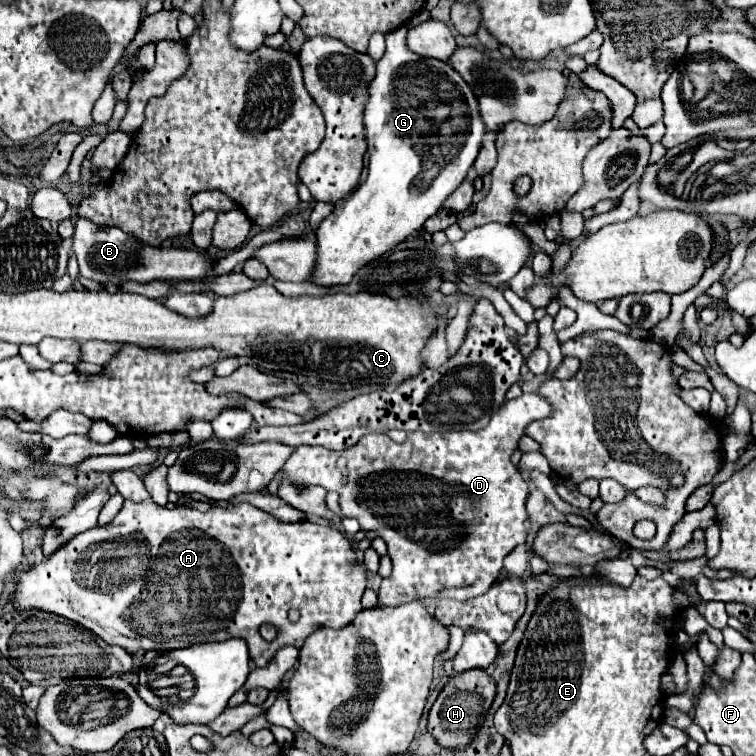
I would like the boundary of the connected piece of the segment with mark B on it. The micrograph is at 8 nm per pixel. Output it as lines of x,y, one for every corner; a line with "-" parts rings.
78,218
74,224
72,250
76,252
80,274
84,278
96,282
112,282
116,286
122,284
124,280
136,280
136,282
202,280
208,272
208,258
200,256
194,250
150,248
146,244
140,244
134,236
128,236
120,228
100,228
84,218

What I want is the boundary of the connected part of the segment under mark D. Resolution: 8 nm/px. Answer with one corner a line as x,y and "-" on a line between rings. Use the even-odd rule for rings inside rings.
532,392
508,400
496,414
492,414
490,424
476,432
408,432
408,438
402,444
396,444
386,434
366,434
358,440
358,444
340,452
322,446
298,446
268,490
270,494
276,494
284,476
298,488
318,484
326,490
334,490
340,494
340,508
346,518
356,518
362,530
374,530
386,540
388,556
392,560
392,574
380,584
380,606
400,606
424,598
476,598
496,582
504,556
508,556
518,544
526,542
528,484
510,462
510,456
518,448
524,428
532,420
548,416
550,410
552,406
542,396
-
416,450
420,452
422,462
414,462

